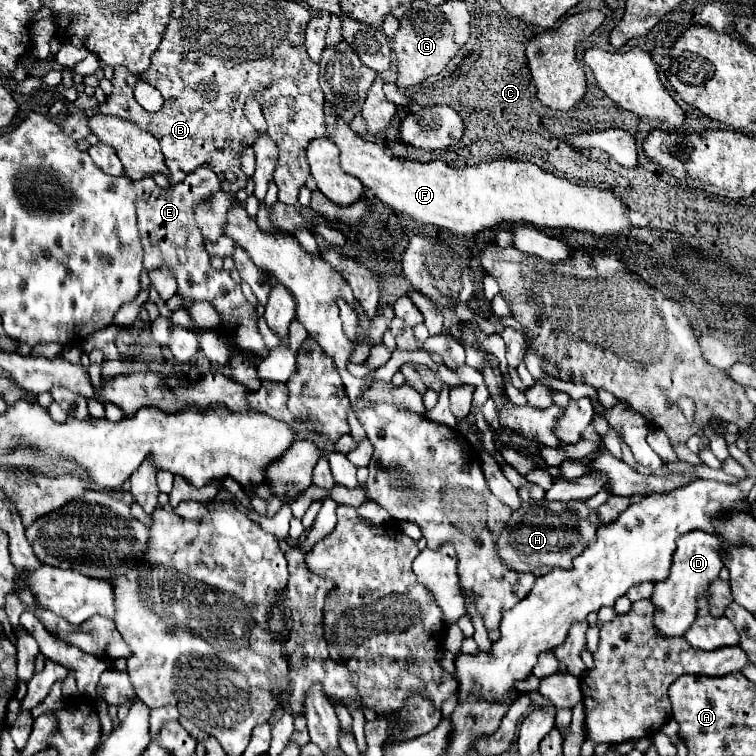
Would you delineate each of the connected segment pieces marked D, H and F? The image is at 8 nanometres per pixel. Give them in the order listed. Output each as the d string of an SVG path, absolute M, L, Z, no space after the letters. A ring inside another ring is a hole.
M701 530L683 534L683 538L679 538L677 550L673 554L671 572L667 580L655 584L655 594L651 596L651 602L655 604L653 622L661 636L665 638L683 636L685 630L695 622L699 610L697 600L709 598L709 584L719 578L719 572L723 568L719 550L721 550L721 542L711 534L703 534Z
M529 500L523 502L519 510L507 520L505 532L499 536L499 556L503 562L517 572L531 572L535 576L549 574L553 568L569 566L585 540L593 540L599 528L597 510L589 508L583 500L569 502L547 502L547 500ZM549 506L563 506L561 512L553 512Z
M325 102L325 124L327 138L339 148L341 168L359 178L383 204L423 224L433 224L455 234L475 234L503 222L523 222L535 228L571 228L593 232L595 236L617 234L631 224L627 216L629 206L609 190L569 184L569 180L542 171L531 162L495 160L467 168L451 168L441 160L427 164L415 160L401 162L387 144L363 140L349 124L343 124L341 118L333 114L329 102Z

